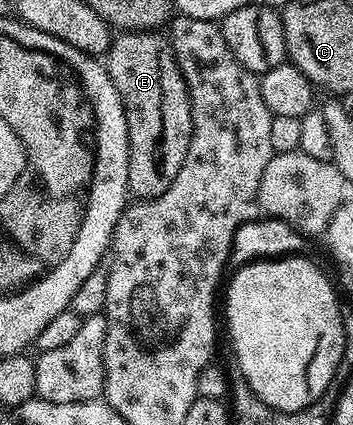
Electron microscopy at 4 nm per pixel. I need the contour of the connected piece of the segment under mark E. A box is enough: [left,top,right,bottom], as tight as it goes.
[106,30,192,201]

